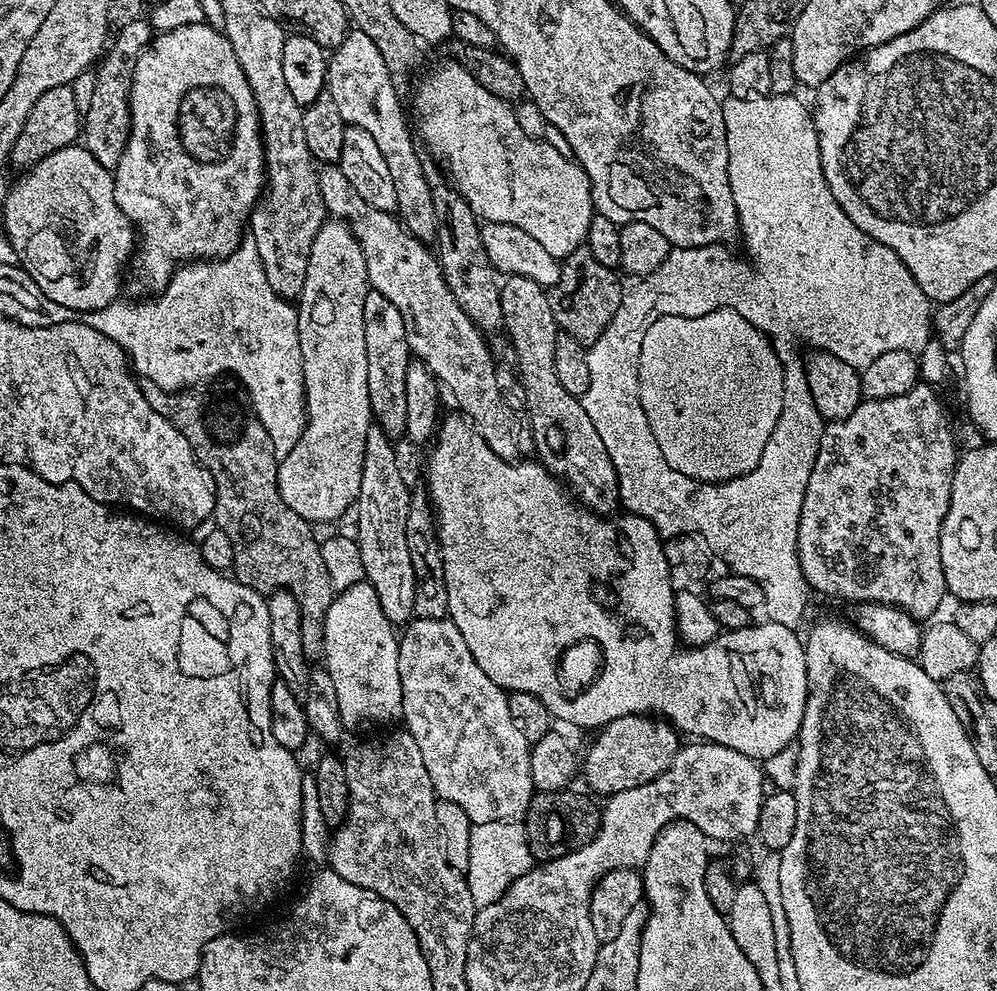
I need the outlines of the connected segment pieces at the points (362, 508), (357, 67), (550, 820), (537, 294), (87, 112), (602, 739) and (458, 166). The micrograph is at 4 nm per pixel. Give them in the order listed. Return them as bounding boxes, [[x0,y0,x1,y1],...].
[[354,422,416,626],[326,31,435,242],[523,790,601,862],[500,276,621,518],[82,18,153,170],[582,714,682,794],[410,63,594,262]]

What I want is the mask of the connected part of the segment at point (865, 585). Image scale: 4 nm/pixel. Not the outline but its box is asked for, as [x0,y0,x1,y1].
[798,382,958,622]

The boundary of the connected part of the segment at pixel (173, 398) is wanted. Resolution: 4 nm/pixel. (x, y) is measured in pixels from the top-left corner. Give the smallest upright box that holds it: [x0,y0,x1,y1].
[139,378,334,661]

